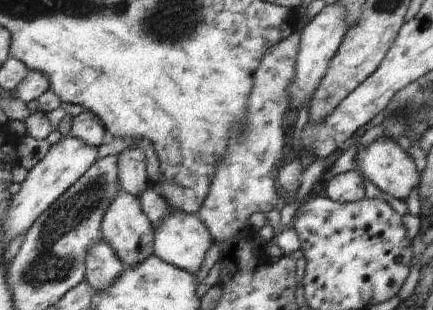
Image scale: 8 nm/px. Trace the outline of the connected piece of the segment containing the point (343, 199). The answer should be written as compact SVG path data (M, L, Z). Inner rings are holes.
M353 170L338 174L328 180L325 194L341 204L361 200L366 196L363 179L359 172Z

